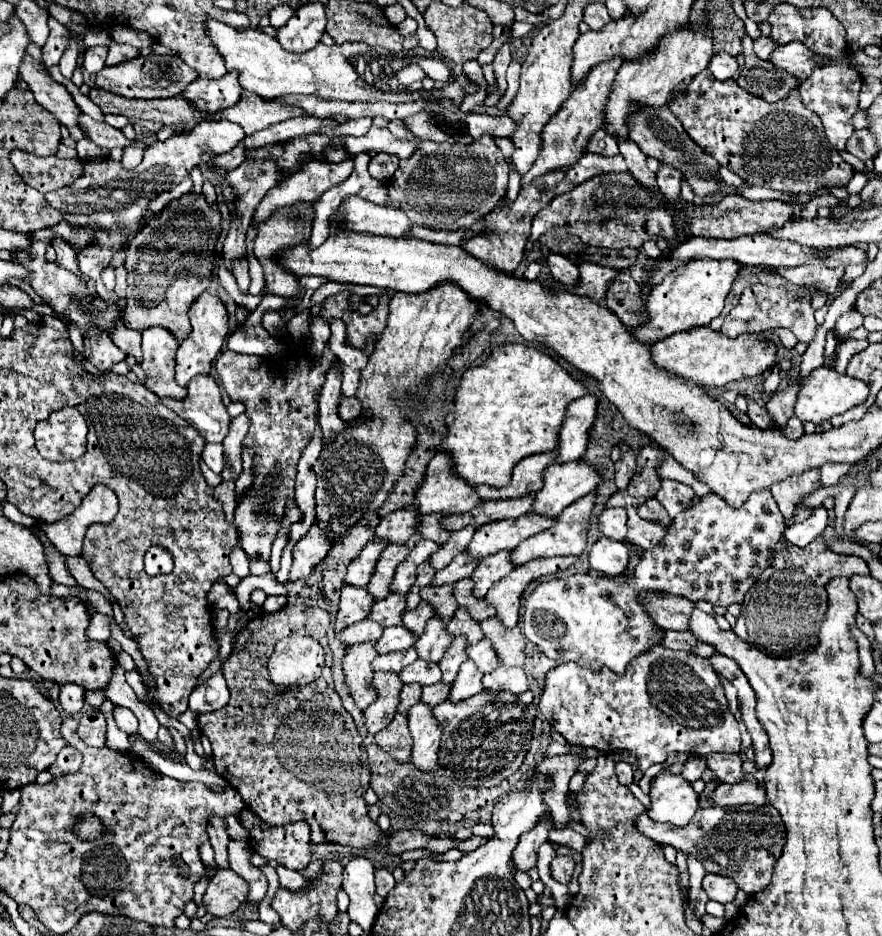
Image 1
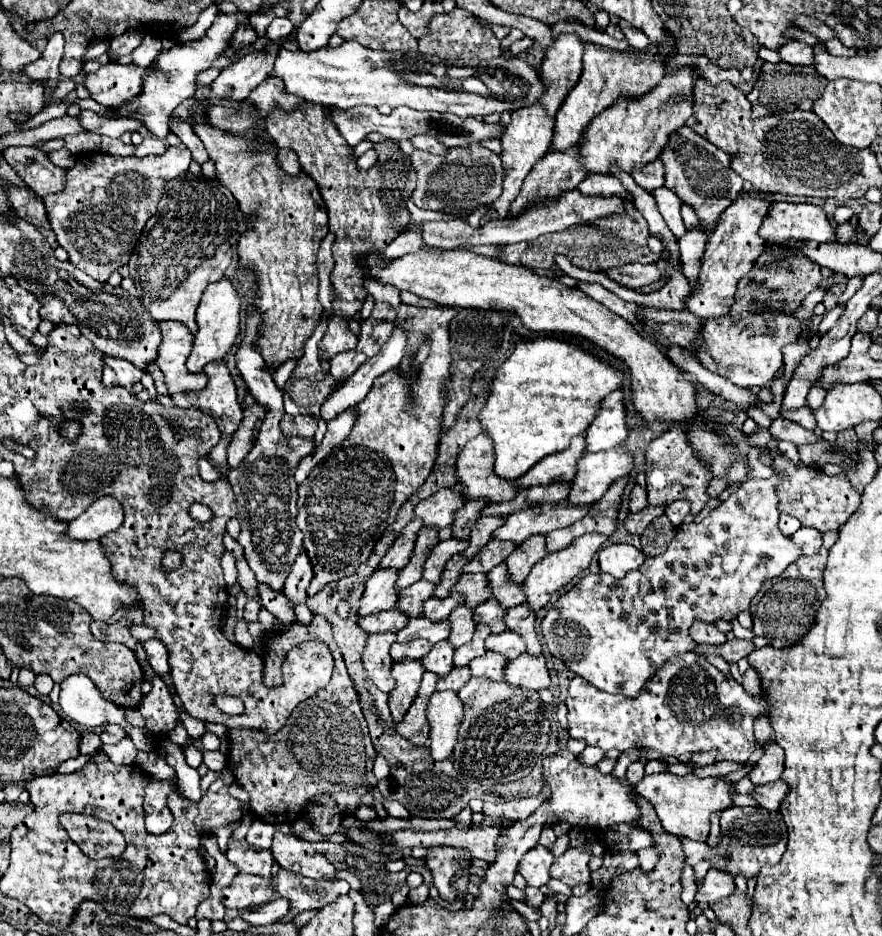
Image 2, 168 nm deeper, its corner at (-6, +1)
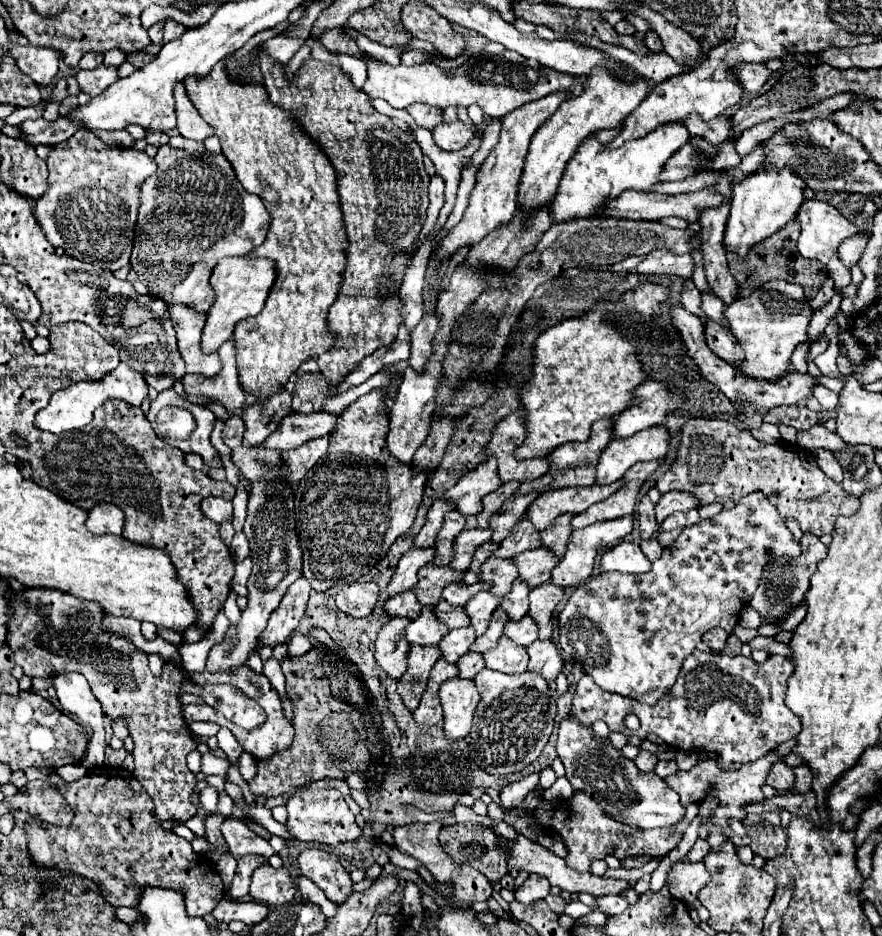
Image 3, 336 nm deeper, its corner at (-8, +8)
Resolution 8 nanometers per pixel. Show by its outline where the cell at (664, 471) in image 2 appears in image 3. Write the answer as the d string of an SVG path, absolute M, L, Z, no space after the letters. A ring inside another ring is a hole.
M704 418L686 420L678 458L656 482L656 488L662 494L672 490L694 492L694 496L702 500L702 506L712 502L738 502L750 492L762 492L778 508L782 518L794 518L802 532L814 536L832 534L836 518L854 514L860 504L856 496L844 492L840 484L818 468L812 452L806 452L798 444L764 444L732 422Z

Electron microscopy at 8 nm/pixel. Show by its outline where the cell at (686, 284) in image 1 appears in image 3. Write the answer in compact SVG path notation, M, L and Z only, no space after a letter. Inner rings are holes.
M760 168L742 182L736 182L732 188L732 202L730 202L730 218L726 224L724 244L728 250L736 252L740 258L752 248L752 244L762 242L764 238L772 236L778 228L786 222L796 218L798 208L802 206L806 184L790 170L790 168Z

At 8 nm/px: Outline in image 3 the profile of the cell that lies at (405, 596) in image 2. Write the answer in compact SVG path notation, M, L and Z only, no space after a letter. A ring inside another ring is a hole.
M428 564L418 574L420 574L420 580L416 584L416 596L424 606L426 604L438 604L442 590L448 584L464 578L464 572L458 572L450 566L436 566L436 564Z

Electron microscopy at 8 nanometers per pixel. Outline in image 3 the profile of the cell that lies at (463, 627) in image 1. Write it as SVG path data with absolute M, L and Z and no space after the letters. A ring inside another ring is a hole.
M520 578L514 580L512 592L508 596L504 596L504 602L502 602L502 608L506 608L510 620L520 620L522 616L528 614L528 606L530 606L528 594L530 594L530 590L532 588L524 580L520 580Z

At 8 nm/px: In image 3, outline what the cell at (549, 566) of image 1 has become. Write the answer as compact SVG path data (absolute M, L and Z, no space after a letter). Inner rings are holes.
M634 514L616 518L616 520L608 520L608 522L598 522L598 524L592 524L588 528L582 528L582 530L574 530L570 536L568 550L566 550L564 558L560 560L560 564L552 572L552 582L558 586L564 586L564 588L578 586L578 584L586 582L592 576L596 554L606 550L608 542L620 542L624 536L628 536L632 532L632 524L634 524Z

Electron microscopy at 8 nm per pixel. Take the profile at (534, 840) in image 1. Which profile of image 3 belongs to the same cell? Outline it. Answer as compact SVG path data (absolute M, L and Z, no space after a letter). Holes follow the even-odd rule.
M530 874L526 878L526 882L514 891L515 899L522 904L530 904L534 900L542 900L550 894L550 882L544 876L538 874Z

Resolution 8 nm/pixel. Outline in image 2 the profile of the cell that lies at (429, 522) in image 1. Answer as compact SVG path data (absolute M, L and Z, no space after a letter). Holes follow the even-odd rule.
M468 501L464 503L462 509L456 511L454 515L454 523L452 523L452 537L456 539L466 539L470 529L472 529L472 523L478 519L482 507L486 507L488 503L484 501Z

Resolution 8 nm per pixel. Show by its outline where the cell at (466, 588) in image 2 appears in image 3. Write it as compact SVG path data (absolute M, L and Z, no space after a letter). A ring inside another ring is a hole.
M492 556L482 566L482 580L492 582L492 590L496 596L506 596L512 590L512 582L518 578L518 566L514 558L498 558Z

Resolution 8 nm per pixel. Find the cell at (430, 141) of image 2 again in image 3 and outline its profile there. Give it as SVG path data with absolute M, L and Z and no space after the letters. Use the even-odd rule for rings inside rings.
M452 122L452 124L440 124L438 128L434 128L432 136L434 142L442 148L442 150L462 150L474 136L478 134L478 126L466 126L462 122Z

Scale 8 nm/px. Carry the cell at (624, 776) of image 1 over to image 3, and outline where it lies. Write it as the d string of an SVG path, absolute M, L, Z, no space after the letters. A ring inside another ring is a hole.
M640 750L638 758L636 758L634 762L636 762L636 766L638 766L642 772L652 772L654 766L658 764L658 758L656 758L652 752L648 752L648 750Z

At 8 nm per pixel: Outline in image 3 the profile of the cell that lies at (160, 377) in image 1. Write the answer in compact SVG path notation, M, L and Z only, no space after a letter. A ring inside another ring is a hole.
M184 304L168 306L168 312L178 336L180 354L186 362L186 372L204 376L218 374L218 370L222 368L218 354L204 354L200 348L200 336L206 324L206 312L196 312L194 308L188 308Z

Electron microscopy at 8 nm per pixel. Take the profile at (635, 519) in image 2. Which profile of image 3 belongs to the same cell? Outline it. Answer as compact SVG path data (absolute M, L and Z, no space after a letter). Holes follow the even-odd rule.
M666 492L662 500L656 504L656 516L658 522L662 522L666 516L674 512L688 512L692 508L698 508L700 502L690 492Z

